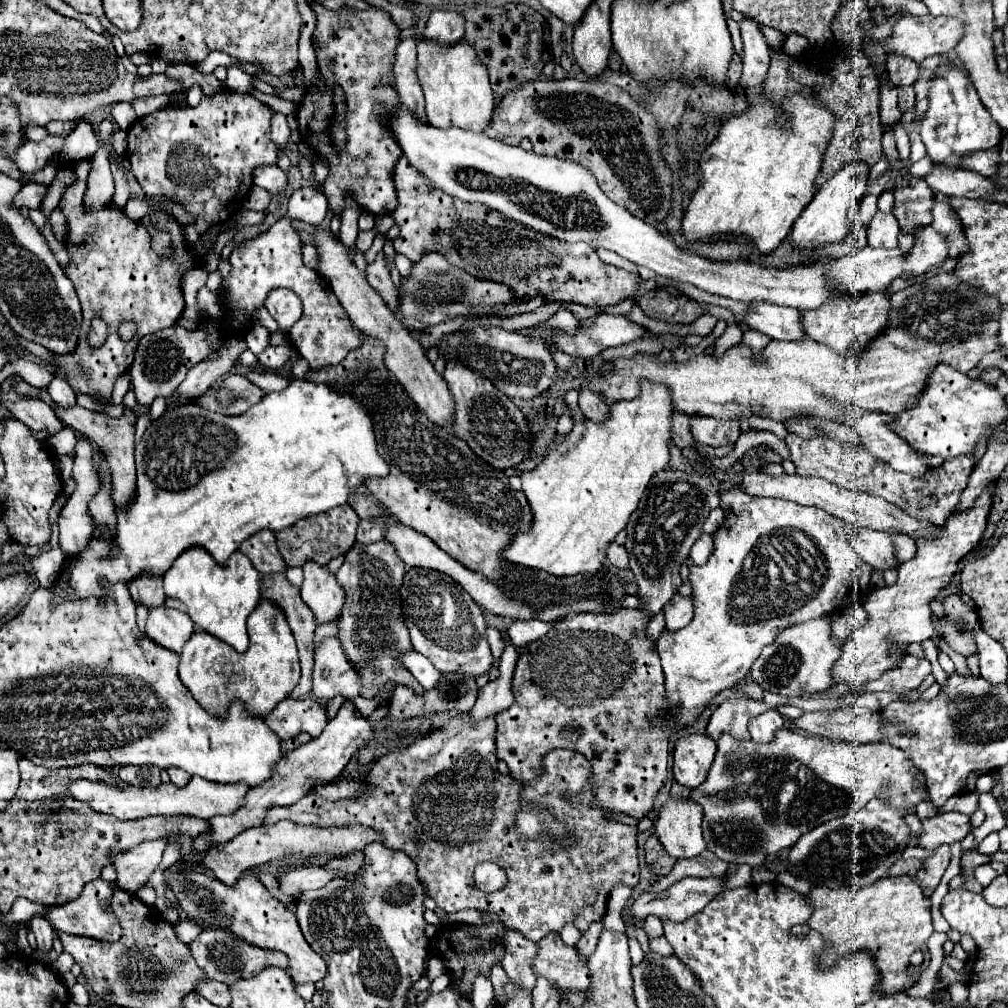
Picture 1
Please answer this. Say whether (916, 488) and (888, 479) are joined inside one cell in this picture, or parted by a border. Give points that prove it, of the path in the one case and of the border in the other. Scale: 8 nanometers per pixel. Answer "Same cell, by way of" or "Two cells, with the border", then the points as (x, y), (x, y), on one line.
Same cell, by way of (902, 479)

